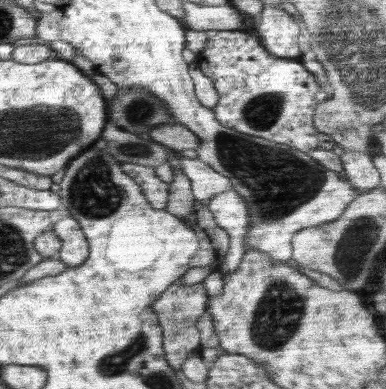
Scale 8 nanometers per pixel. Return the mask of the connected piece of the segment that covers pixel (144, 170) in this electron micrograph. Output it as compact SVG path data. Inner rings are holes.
M130 162L121 164L120 170L138 183L152 208L157 211L165 210L169 204L169 184L156 175L154 167Z

